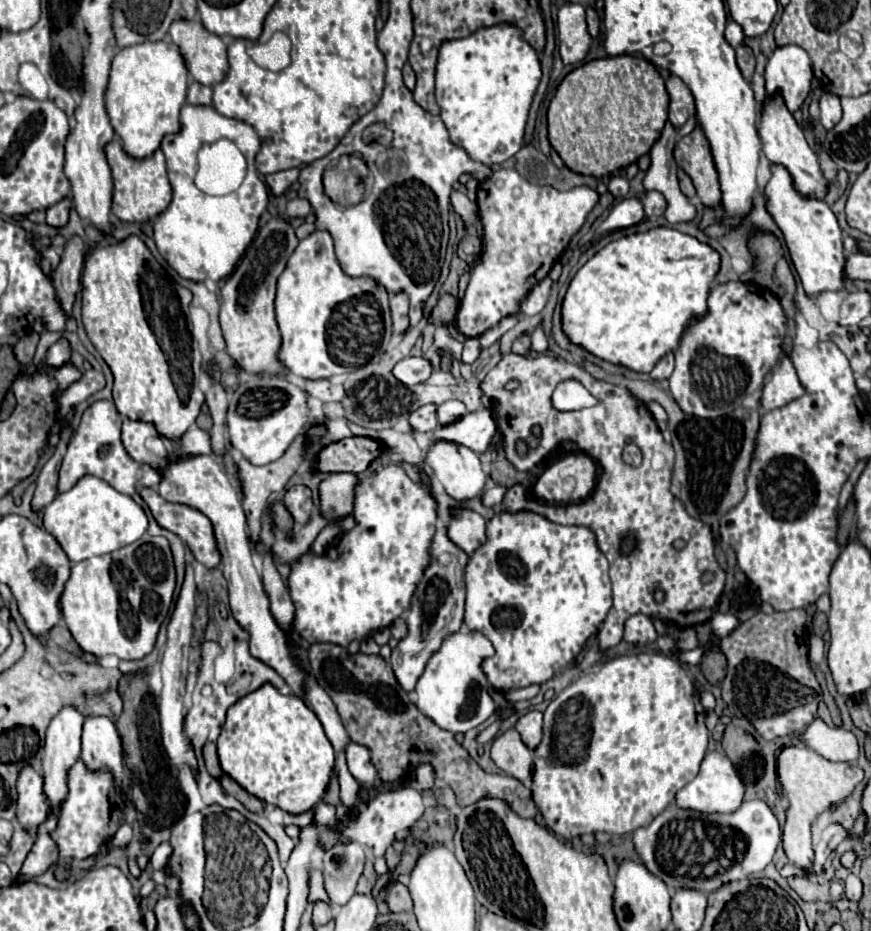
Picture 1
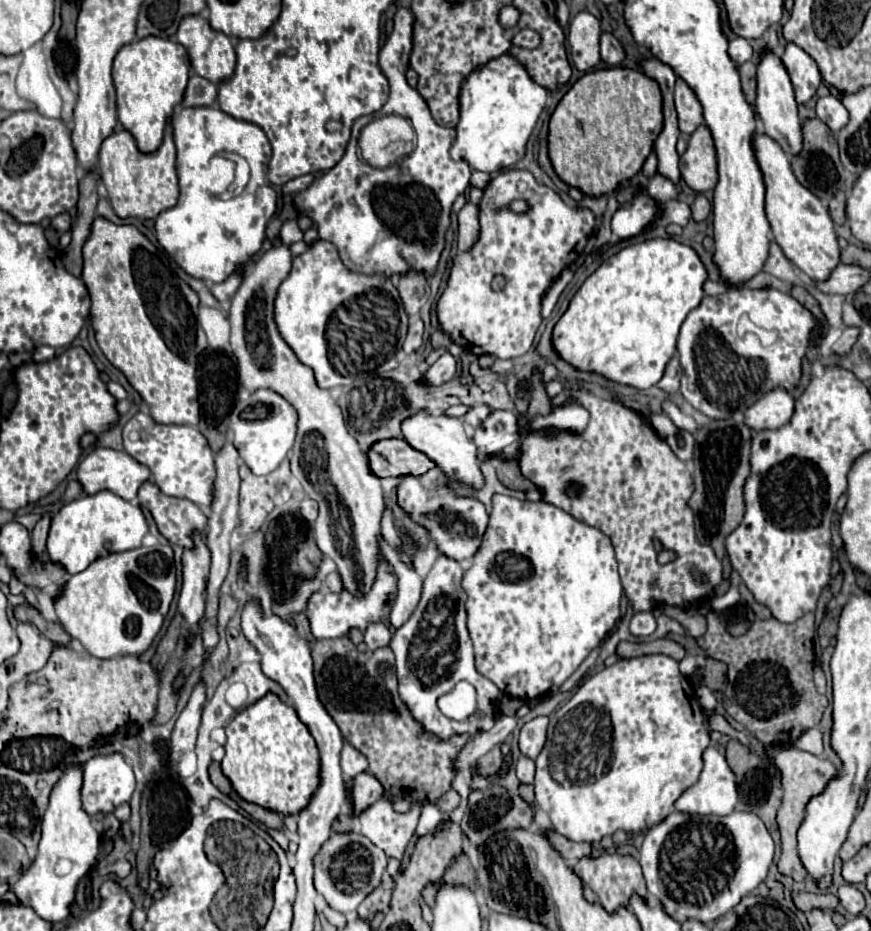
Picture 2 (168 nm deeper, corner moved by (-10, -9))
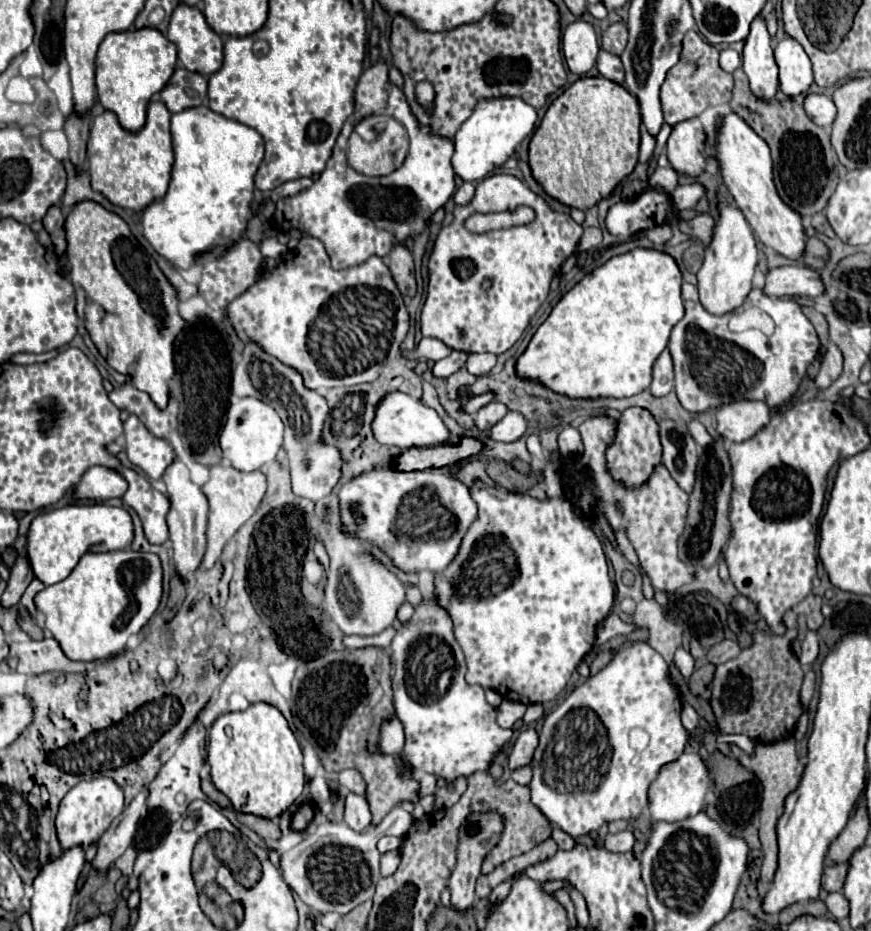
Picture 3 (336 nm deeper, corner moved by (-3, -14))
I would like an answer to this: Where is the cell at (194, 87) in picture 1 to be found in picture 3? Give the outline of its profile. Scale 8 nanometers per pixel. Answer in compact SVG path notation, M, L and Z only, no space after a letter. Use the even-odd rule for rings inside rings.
M177 66L167 86L159 92L159 98L165 102L169 112L201 106L207 98L207 78L199 72Z

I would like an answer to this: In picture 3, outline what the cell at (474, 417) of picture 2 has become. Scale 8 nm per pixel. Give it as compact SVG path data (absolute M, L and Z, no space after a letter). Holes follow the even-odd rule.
M491 402L487 406L483 406L477 416L475 416L475 424L479 430L491 430L505 414L509 412L509 408L501 402Z

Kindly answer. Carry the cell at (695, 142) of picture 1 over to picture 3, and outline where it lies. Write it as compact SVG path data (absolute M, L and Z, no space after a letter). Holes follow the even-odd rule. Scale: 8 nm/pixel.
M689 118L673 126L667 138L667 158L677 172L693 178L705 170L707 146L699 118Z

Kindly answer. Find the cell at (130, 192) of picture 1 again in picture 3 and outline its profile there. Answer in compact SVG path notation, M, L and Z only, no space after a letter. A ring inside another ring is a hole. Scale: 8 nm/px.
M151 100L147 106L147 122L141 130L125 130L117 116L109 110L93 118L87 142L89 176L93 190L105 194L115 206L143 210L155 200L161 200L169 186L173 166L173 146L169 132L171 112L161 100Z

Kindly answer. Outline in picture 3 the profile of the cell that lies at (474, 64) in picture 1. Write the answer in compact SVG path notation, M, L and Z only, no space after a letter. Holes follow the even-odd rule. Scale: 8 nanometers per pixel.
M519 98L481 100L453 138L455 154L451 166L455 174L465 182L477 182L495 168L503 166L511 158L515 148L523 142L523 138L533 132L535 120L537 120L535 108L531 108Z

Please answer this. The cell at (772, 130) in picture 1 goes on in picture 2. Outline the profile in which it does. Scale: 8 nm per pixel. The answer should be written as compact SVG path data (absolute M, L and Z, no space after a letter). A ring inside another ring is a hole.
M766 51L762 55L762 61L758 65L758 73L756 73L756 79L758 79L758 97L756 97L756 113L758 117L762 119L762 125L764 125L764 133L774 139L788 157L794 157L794 155L800 155L802 151L802 121L798 117L798 105L796 105L796 99L794 99L794 89L792 89L792 83L790 83L790 77L782 65L782 61Z

